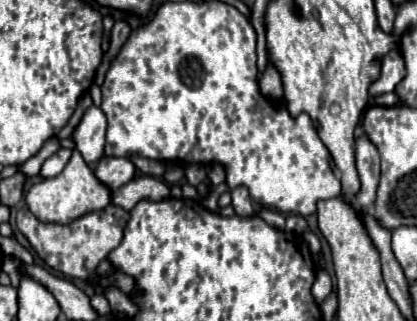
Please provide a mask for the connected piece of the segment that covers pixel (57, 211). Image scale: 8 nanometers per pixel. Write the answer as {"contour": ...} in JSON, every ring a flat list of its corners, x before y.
{"contour":[[73,151,73,157,67,163,67,167,63,169,63,173,59,173,57,177,51,177,51,179,41,179,39,183,35,183,27,191,25,201,37,219,51,221,51,223,67,223,67,221,73,221,73,219,89,213,89,211,107,207,111,201,111,191,107,185,101,185,101,181,97,181,95,173,83,161,81,153]]}

